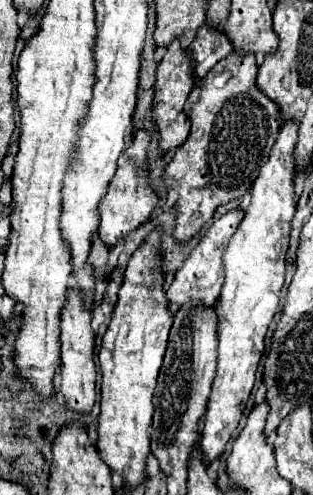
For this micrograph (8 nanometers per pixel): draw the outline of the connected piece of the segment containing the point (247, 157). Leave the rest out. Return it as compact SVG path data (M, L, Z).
M232 51L228 57L218 61L214 69L210 69L210 77L206 77L206 85L198 85L198 89L192 89L184 105L184 111L190 117L192 129L186 143L176 151L176 155L166 165L166 187L178 191L176 209L180 215L176 219L174 237L180 243L196 235L214 217L214 211L218 205L224 205L230 199L242 197L246 189L254 183L258 169L270 157L270 149L276 143L282 121L280 121L280 111L276 107L278 103L270 101L270 97L266 97L258 89L256 71L258 71L258 65L256 65L254 53L246 53L246 57L242 57L242 53Z

